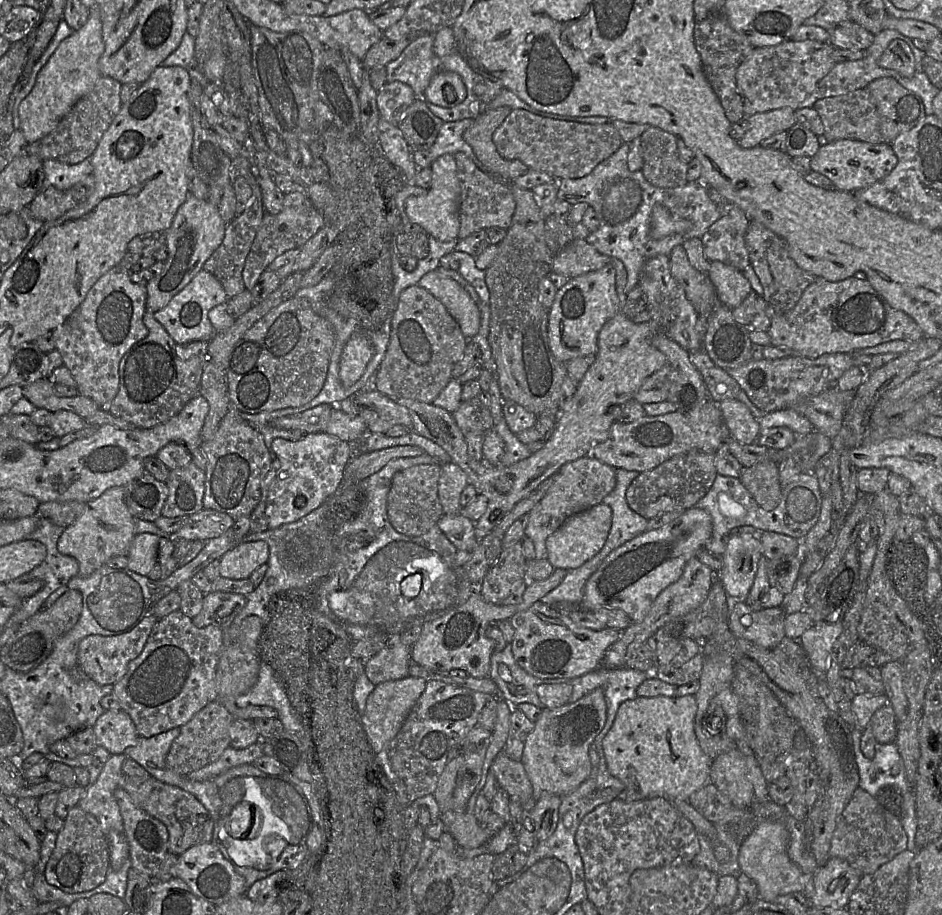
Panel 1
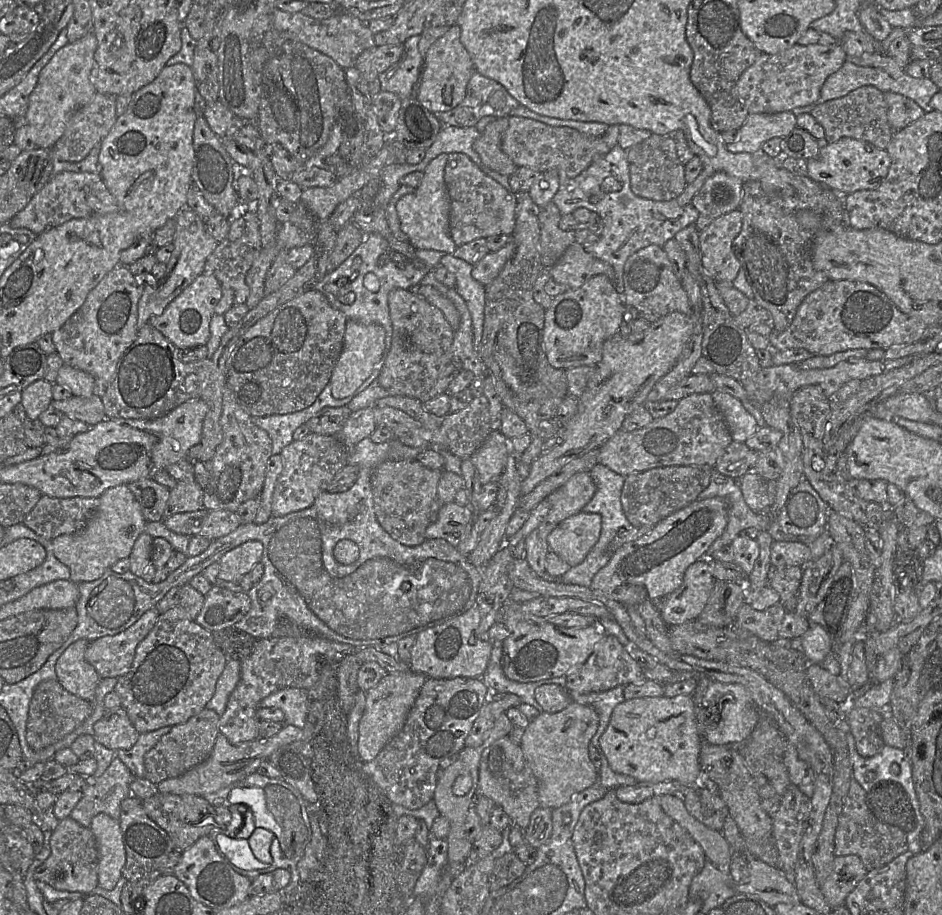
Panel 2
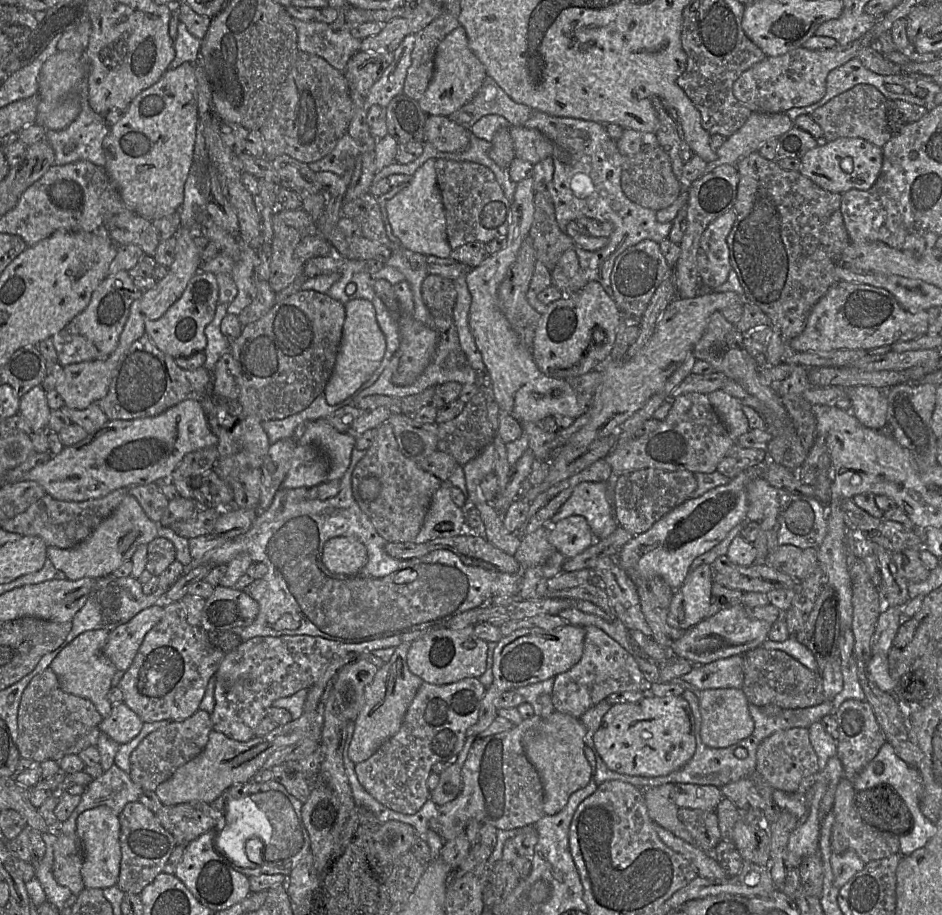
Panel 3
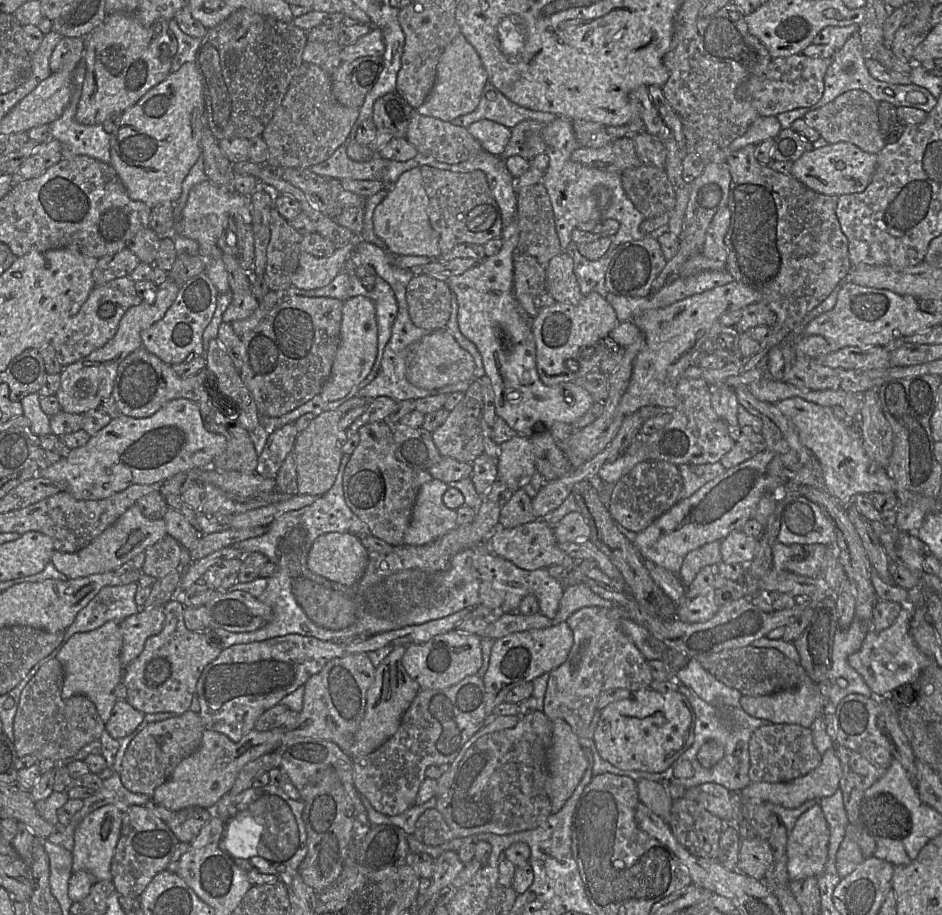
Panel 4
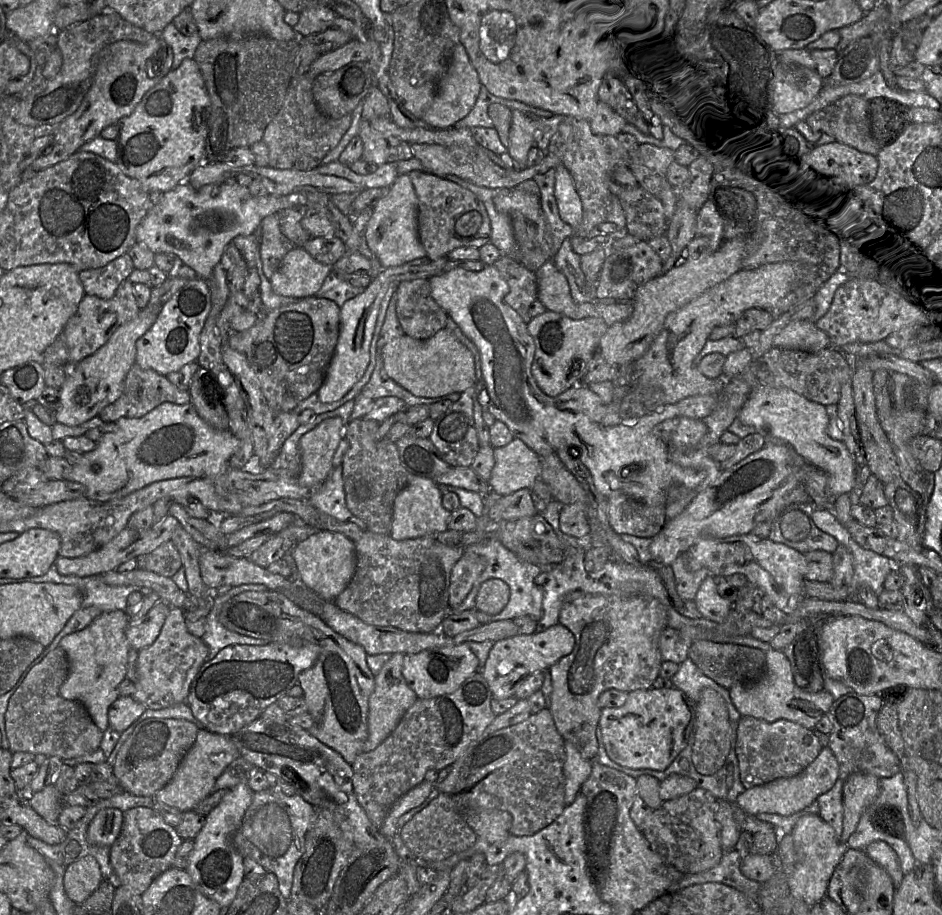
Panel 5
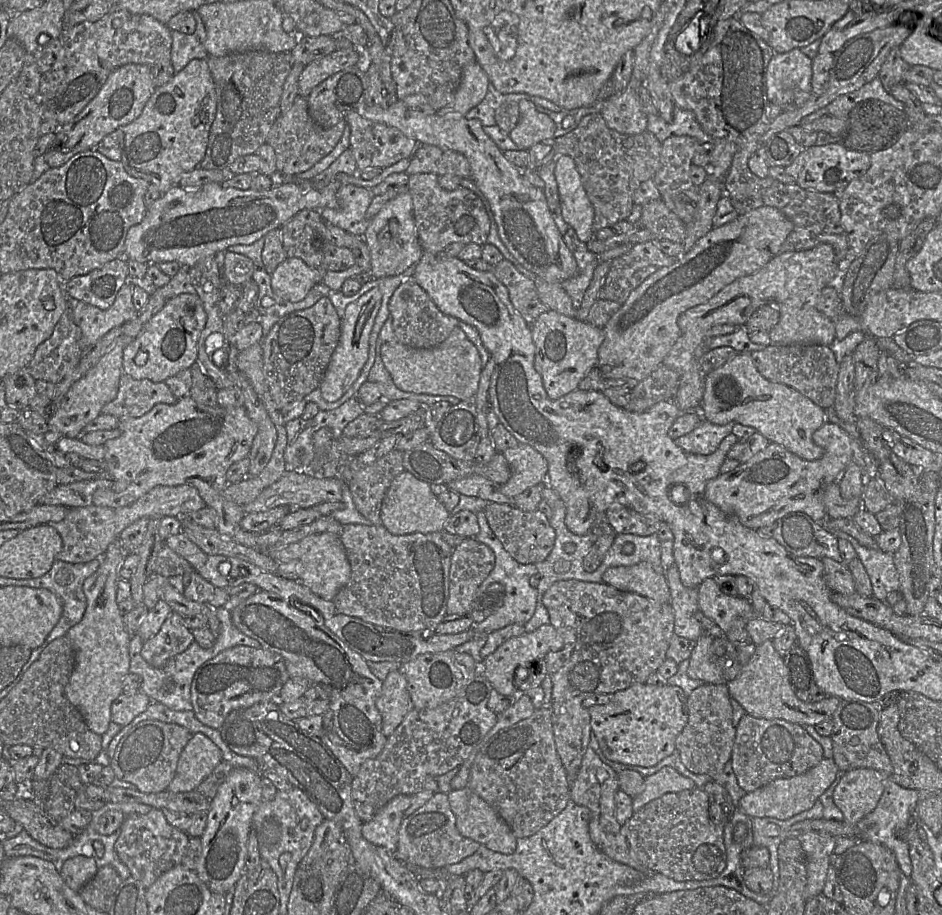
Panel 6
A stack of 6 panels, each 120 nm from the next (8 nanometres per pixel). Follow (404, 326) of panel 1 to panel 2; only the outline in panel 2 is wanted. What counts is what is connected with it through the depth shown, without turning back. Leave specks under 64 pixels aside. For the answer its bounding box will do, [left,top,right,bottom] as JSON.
[378,289,455,402]

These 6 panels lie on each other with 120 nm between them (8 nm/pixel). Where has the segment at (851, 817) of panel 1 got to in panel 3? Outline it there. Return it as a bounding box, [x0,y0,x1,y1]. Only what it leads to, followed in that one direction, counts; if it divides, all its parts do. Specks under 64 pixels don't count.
[831,777,900,864]

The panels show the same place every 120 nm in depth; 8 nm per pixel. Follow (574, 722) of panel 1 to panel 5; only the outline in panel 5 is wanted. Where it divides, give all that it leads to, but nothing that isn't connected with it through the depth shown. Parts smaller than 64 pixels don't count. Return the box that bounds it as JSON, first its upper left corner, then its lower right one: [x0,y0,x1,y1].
[564,742,592,806]

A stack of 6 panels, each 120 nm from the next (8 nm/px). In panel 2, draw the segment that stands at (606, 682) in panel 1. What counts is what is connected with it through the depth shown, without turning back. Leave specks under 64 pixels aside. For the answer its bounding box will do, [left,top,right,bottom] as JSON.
[573,686,626,748]

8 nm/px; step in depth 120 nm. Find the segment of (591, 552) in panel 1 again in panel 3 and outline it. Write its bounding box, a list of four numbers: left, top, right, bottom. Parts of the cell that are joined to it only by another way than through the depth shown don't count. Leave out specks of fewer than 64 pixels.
[549,515,595,559]

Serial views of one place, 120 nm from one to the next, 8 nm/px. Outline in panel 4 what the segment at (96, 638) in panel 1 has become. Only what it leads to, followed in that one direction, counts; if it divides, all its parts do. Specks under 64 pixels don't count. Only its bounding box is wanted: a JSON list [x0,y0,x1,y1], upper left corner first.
[119,605,165,667]

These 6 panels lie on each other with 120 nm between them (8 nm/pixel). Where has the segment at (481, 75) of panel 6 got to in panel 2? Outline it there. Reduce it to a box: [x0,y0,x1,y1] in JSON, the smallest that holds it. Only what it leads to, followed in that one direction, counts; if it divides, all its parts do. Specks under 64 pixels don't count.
[415,24,475,113]

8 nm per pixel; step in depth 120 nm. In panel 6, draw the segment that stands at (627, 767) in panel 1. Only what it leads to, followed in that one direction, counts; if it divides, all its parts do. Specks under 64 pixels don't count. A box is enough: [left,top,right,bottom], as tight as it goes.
[589,684,688,767]

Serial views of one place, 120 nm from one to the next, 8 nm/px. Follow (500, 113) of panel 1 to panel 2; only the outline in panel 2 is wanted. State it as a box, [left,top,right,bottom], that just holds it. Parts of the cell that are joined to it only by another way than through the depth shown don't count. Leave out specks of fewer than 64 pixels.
[473,117,518,176]

